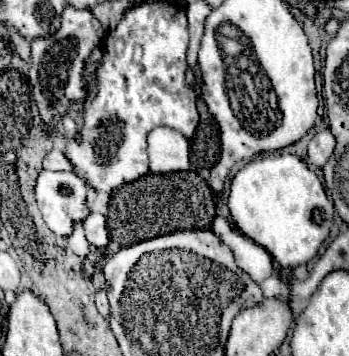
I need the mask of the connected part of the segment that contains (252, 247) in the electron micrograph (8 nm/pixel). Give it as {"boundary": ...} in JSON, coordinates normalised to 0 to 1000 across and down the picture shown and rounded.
{"boundary":[[[619,610],[607,621],[607,649],[625,654],[630,677],[653,688],[676,722],[676,744],[716,772],[722,789],[751,795],[762,778],[779,772],[779,722],[762,699],[751,699],[739,683],[716,677],[716,666],[676,649],[659,621]]]}

